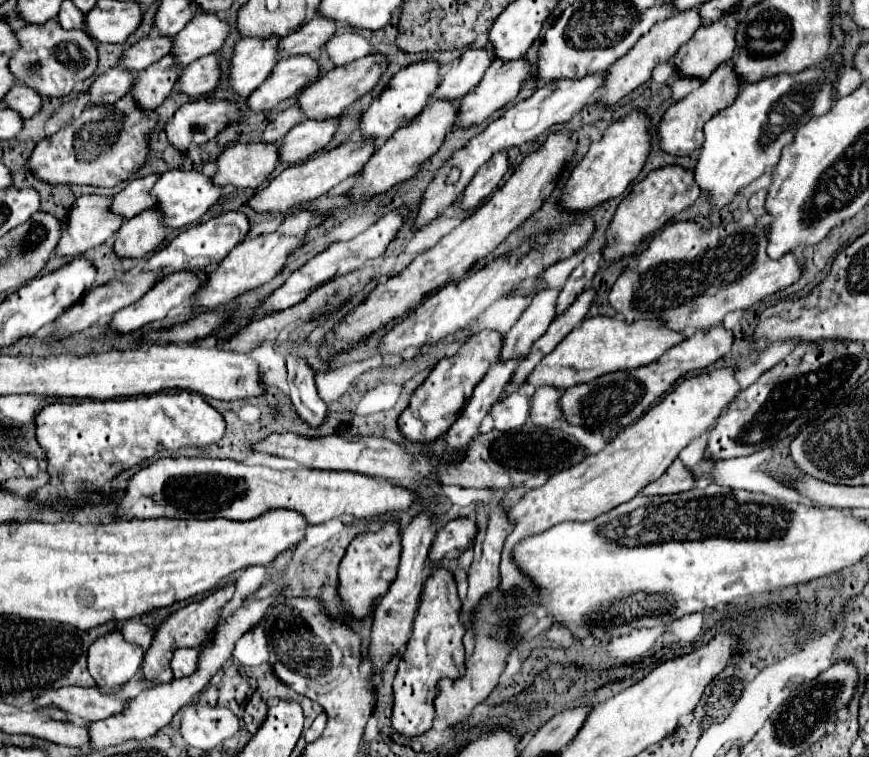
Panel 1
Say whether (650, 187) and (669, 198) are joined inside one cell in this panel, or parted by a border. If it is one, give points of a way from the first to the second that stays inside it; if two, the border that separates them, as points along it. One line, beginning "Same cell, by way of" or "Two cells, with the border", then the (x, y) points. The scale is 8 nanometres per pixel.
Same cell, by way of (654, 201)

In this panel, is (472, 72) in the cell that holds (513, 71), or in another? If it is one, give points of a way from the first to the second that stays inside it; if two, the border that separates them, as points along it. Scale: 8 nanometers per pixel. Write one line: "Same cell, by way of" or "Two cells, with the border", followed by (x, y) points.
Two cells, with the border (457, 106), (467, 95), (467, 92), (470, 92), (481, 82), (487, 68), (496, 59)

